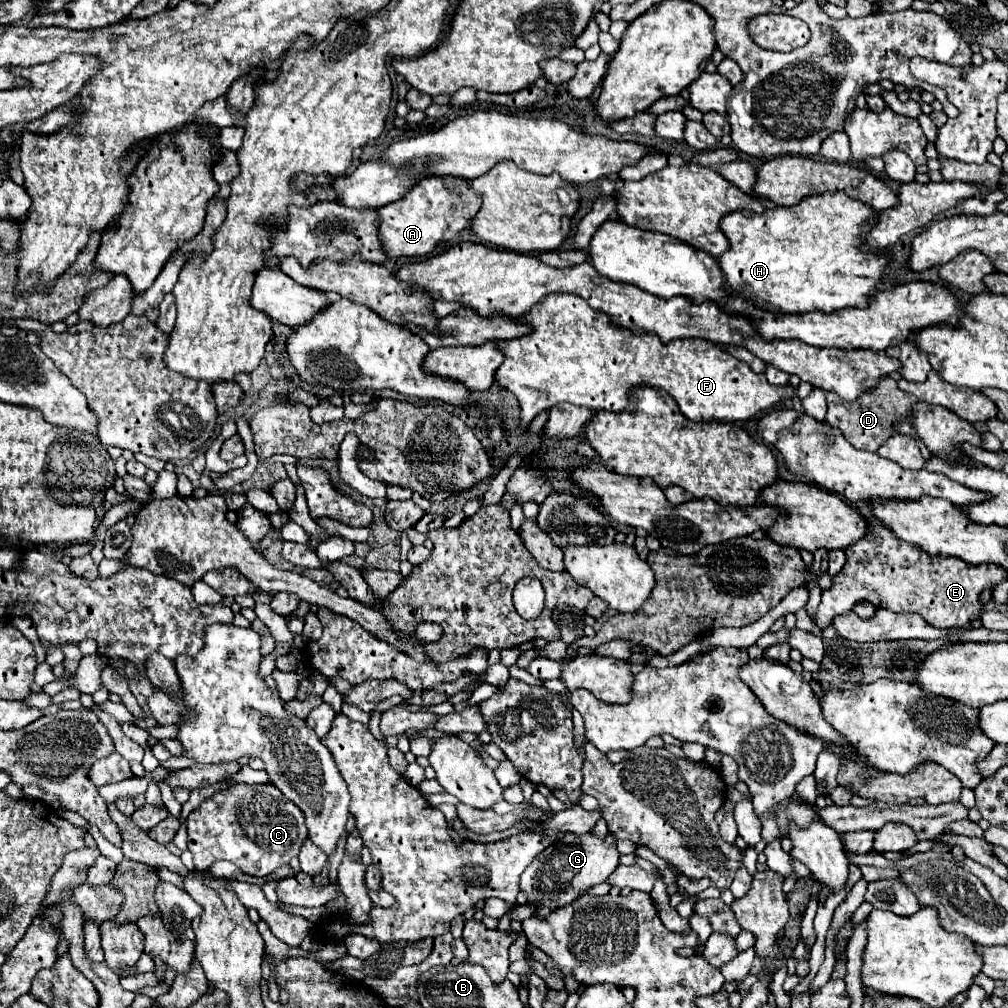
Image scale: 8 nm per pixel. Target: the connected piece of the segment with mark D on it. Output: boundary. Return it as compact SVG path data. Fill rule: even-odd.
M881 377L879 383L873 387L873 391L865 391L863 395L859 395L859 399L855 401L843 401L839 395L835 393L827 393L827 423L831 427L841 429L843 437L855 447L855 449L863 449L863 451L877 451L881 443L885 443L891 435L895 435L893 425L897 423L897 419L907 417L911 413L911 407L915 403L915 395L905 393L897 387L897 381L893 377Z

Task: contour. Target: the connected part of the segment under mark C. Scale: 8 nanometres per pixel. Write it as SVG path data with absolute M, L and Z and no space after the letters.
M233 783L229 789L221 789L213 797L203 799L187 819L187 833L189 851L193 853L197 869L207 869L215 861L225 859L253 877L267 877L275 869L289 865L307 841L303 811L285 799L271 783Z

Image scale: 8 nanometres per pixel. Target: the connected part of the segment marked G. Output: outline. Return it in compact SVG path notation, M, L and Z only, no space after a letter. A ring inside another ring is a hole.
M585 833L581 837L567 835L563 839L557 839L555 845L547 847L543 853L535 857L535 861L523 871L519 879L519 889L527 893L529 901L537 905L537 911L533 917L547 919L551 911L557 911L559 907L573 903L581 895L585 895L591 887L603 883L619 865L619 851L615 847L615 839L609 835L607 839L599 839L593 833Z

